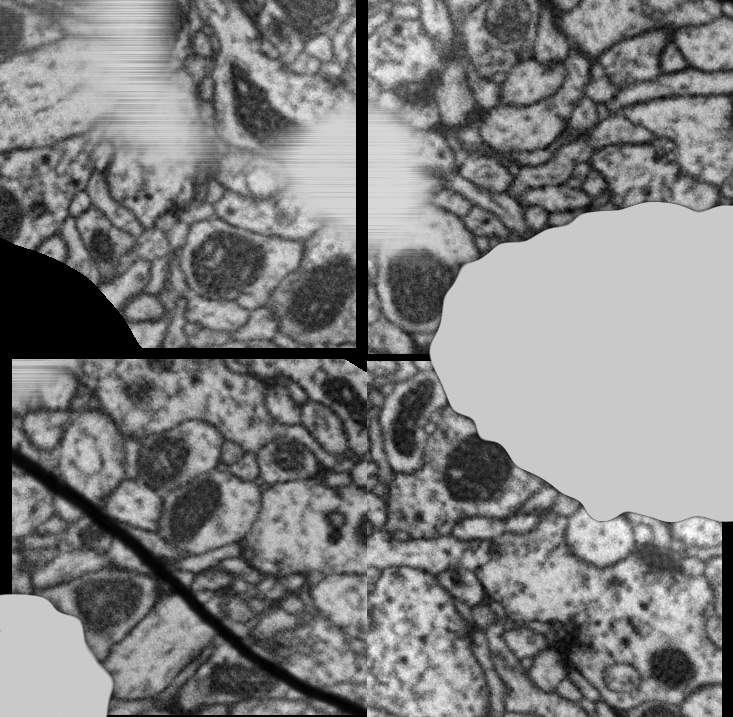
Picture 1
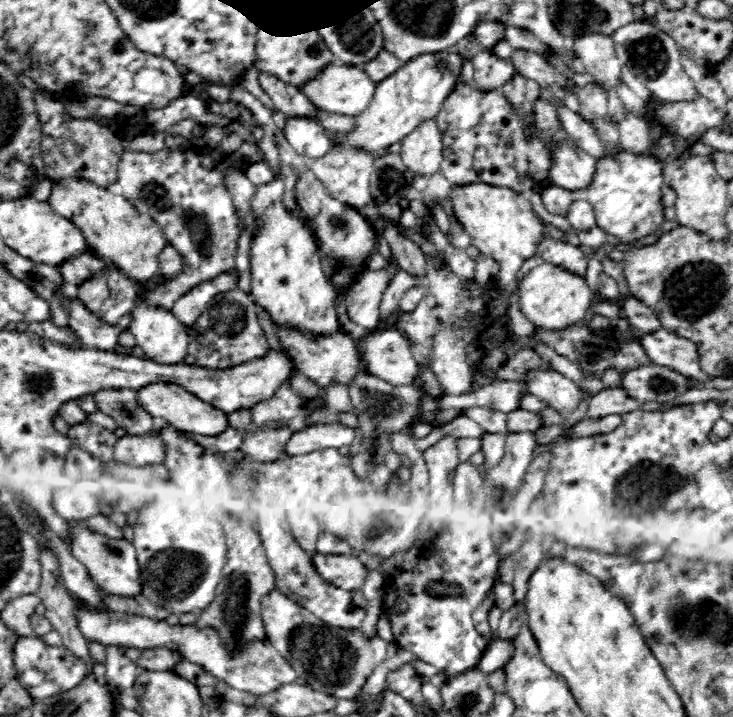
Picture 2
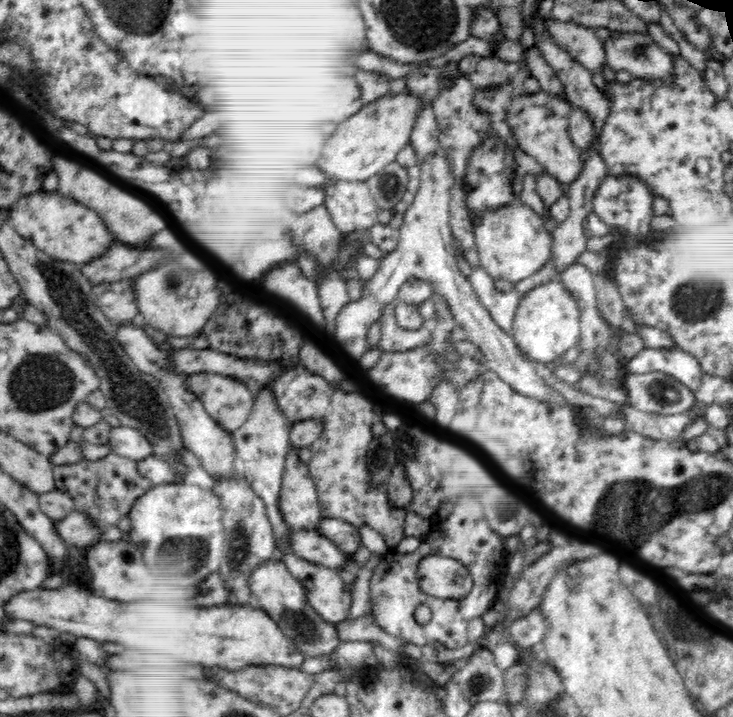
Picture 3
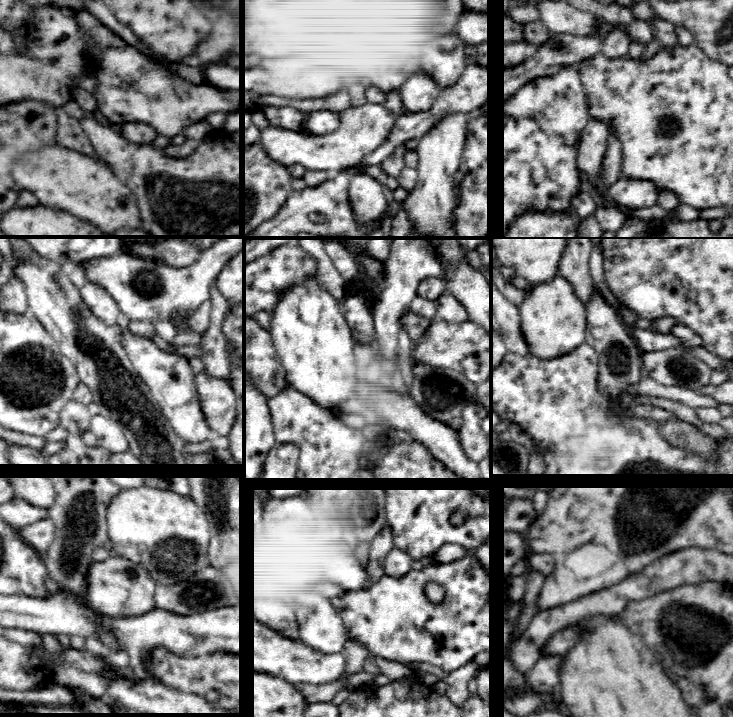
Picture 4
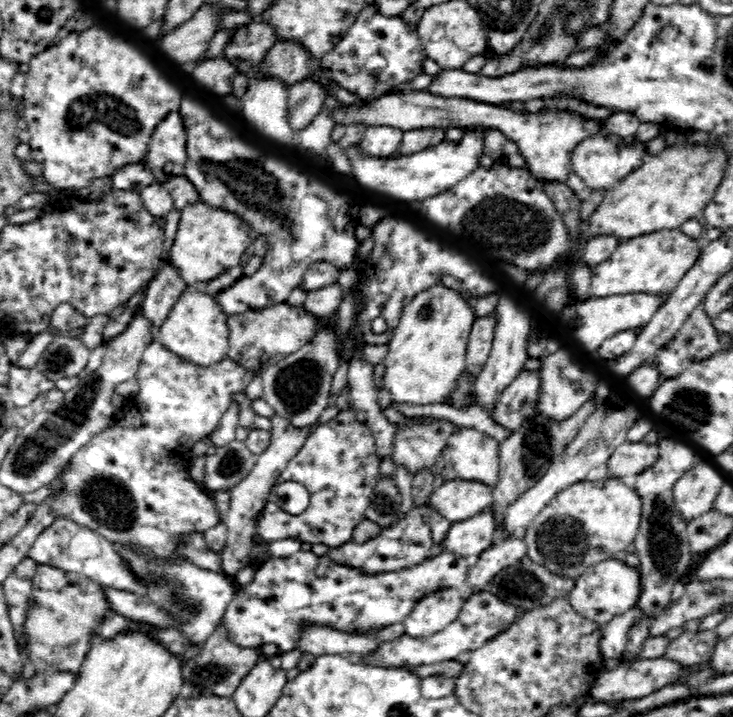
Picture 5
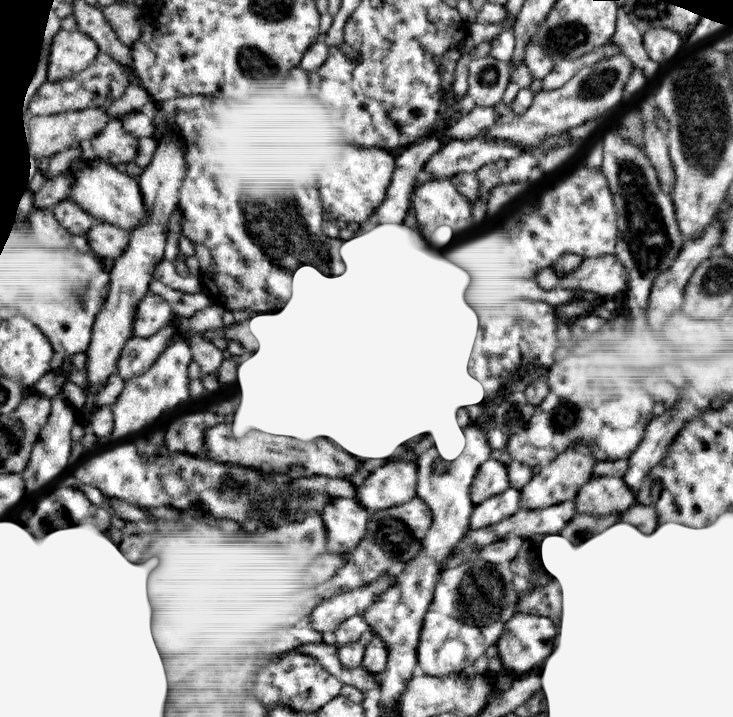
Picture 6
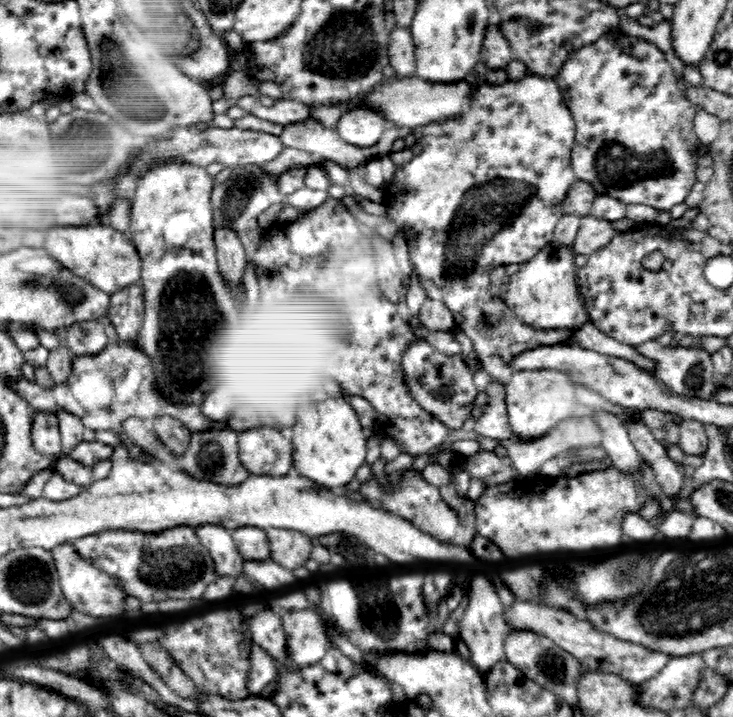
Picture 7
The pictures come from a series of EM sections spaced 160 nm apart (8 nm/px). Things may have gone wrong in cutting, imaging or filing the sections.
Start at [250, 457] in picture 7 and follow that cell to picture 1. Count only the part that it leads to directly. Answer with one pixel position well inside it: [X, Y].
[538, 126]

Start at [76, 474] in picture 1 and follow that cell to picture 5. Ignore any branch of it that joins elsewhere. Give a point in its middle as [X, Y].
[389, 181]

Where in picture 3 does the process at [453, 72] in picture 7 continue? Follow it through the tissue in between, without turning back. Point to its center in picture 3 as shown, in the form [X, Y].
[424, 252]

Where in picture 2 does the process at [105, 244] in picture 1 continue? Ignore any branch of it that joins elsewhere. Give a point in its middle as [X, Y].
[467, 695]

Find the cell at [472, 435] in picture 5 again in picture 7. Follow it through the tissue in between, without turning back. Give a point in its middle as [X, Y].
[141, 497]

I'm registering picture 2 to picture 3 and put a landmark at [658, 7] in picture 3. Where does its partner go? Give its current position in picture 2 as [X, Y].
[653, 2]

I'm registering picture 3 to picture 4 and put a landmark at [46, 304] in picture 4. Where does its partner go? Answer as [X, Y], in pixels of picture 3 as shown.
[52, 313]

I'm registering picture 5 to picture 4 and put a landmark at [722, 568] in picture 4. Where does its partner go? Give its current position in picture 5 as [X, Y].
[30, 551]

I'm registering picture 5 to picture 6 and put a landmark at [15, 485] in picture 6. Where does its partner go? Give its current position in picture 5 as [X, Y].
[578, 62]

